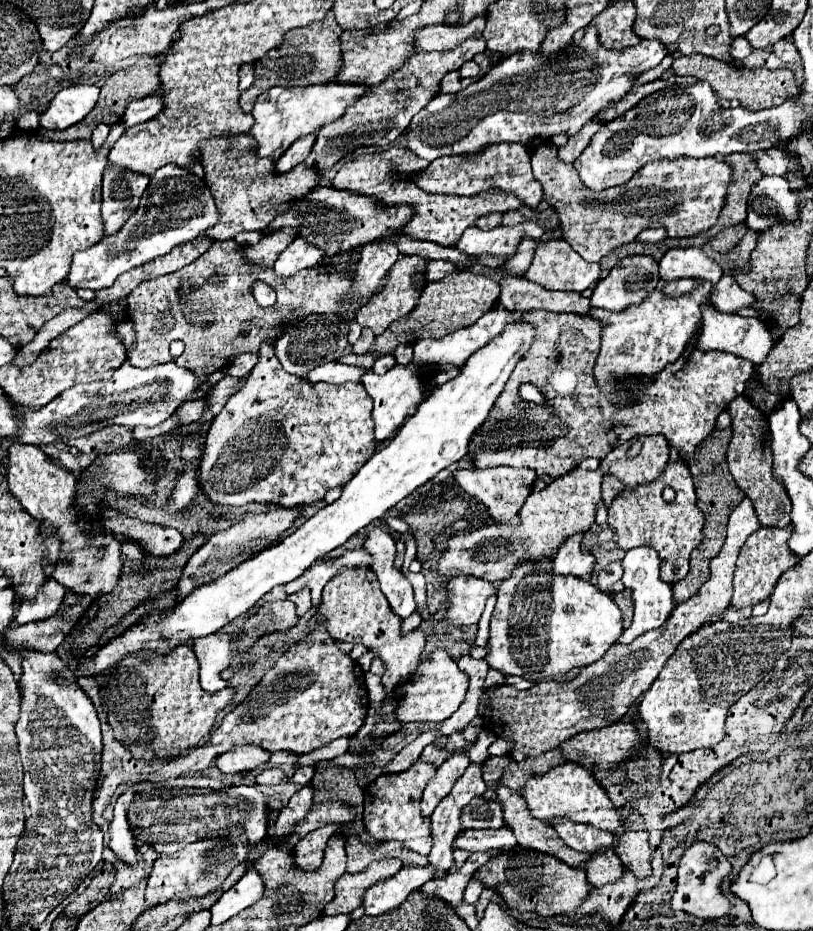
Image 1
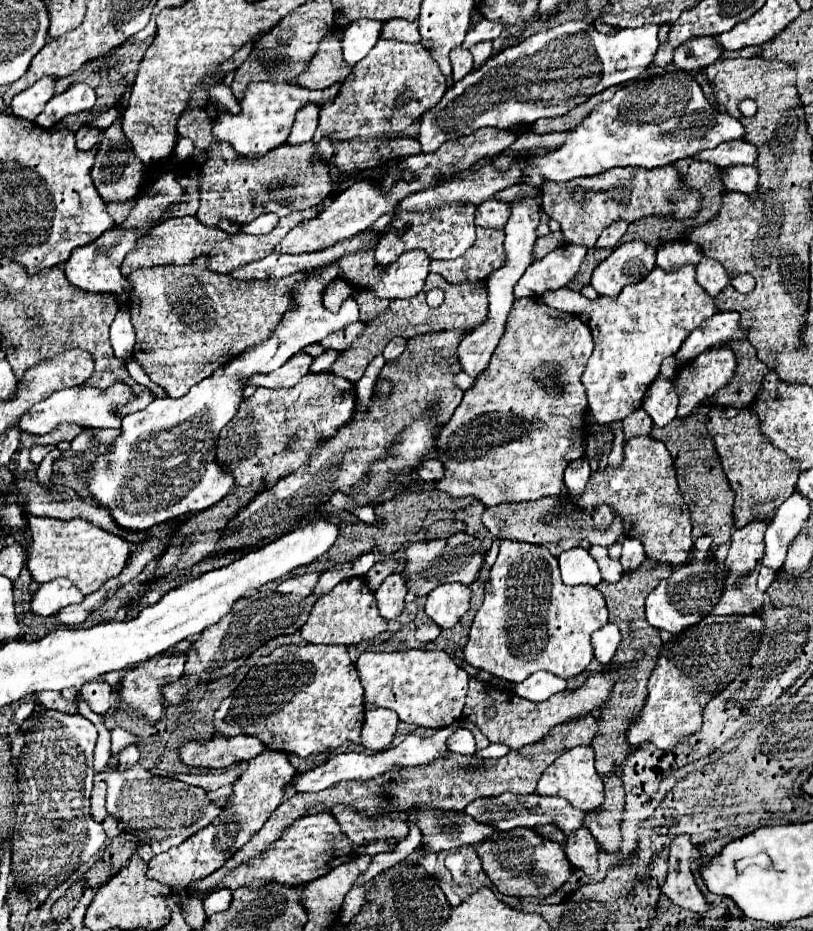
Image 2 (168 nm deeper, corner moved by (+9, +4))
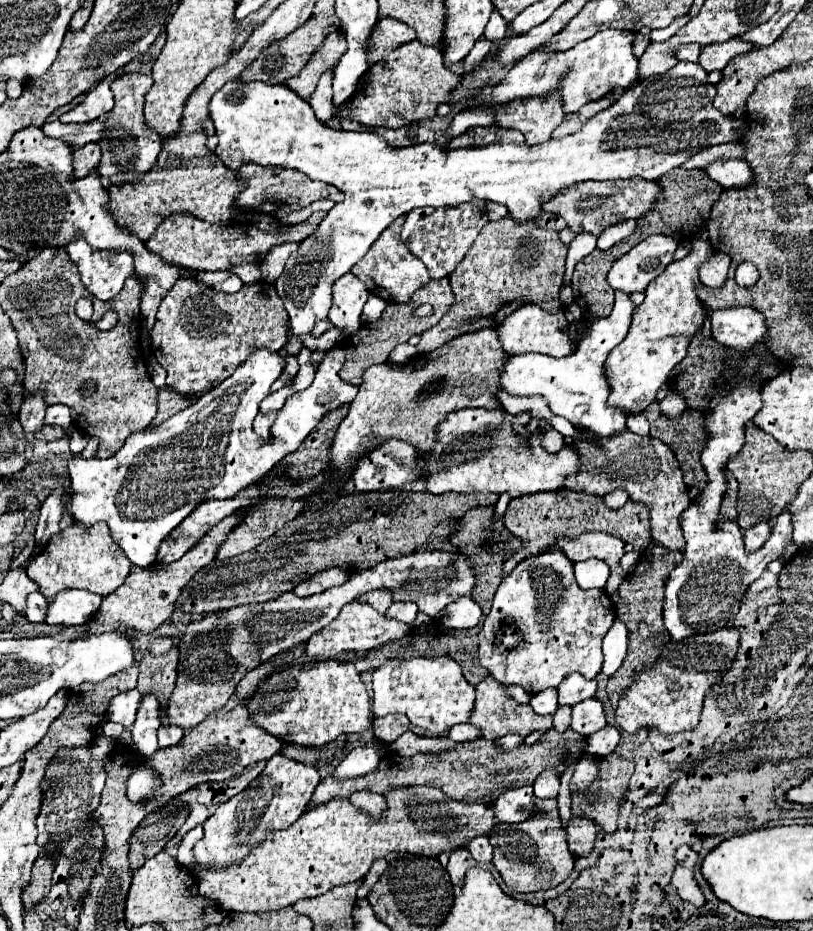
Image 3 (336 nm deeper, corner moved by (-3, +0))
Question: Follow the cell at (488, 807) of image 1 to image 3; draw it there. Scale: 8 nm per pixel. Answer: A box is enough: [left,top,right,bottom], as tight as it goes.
[495,786,537,824]

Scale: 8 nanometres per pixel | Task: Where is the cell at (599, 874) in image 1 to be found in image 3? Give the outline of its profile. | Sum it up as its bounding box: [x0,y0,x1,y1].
[565,816,597,856]

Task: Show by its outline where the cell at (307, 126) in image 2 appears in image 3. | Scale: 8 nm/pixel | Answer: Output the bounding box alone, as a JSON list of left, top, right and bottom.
[309,68,335,124]

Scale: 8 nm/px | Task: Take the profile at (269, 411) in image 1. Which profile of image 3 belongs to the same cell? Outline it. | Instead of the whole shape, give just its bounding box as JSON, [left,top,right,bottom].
[253,412,277,440]

